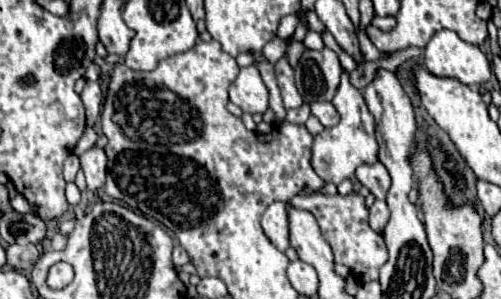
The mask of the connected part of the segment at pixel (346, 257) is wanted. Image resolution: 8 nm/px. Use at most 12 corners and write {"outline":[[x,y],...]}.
{"outline":[[360,193],[296,195],[336,263],[362,283],[386,263],[382,235],[368,225]]}

